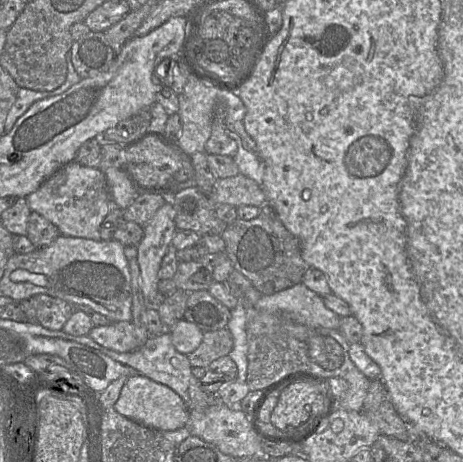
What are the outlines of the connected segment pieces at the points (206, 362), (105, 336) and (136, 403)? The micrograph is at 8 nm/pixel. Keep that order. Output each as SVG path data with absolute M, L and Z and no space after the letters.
M227 328L217 331L204 332L201 344L192 353L188 354L188 360L192 367L207 368L216 359L227 356L233 348L233 337Z
M118 321L107 326L94 326L88 335L99 345L119 352L131 352L137 347L132 322Z
M134 375L126 380L113 407L128 419L158 431L184 428L190 416L190 410L174 390L142 375Z

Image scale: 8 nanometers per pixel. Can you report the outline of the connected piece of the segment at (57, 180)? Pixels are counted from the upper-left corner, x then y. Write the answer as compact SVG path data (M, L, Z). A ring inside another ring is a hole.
M76 161L64 165L48 177L35 192L26 197L31 211L42 215L60 231L61 235L101 240L100 226L111 209L111 198L104 172L100 168L86 167Z

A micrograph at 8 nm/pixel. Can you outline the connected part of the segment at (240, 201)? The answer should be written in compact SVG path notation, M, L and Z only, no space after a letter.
M238 173L218 179L212 188L215 204L262 207L267 203L262 186L251 178Z

